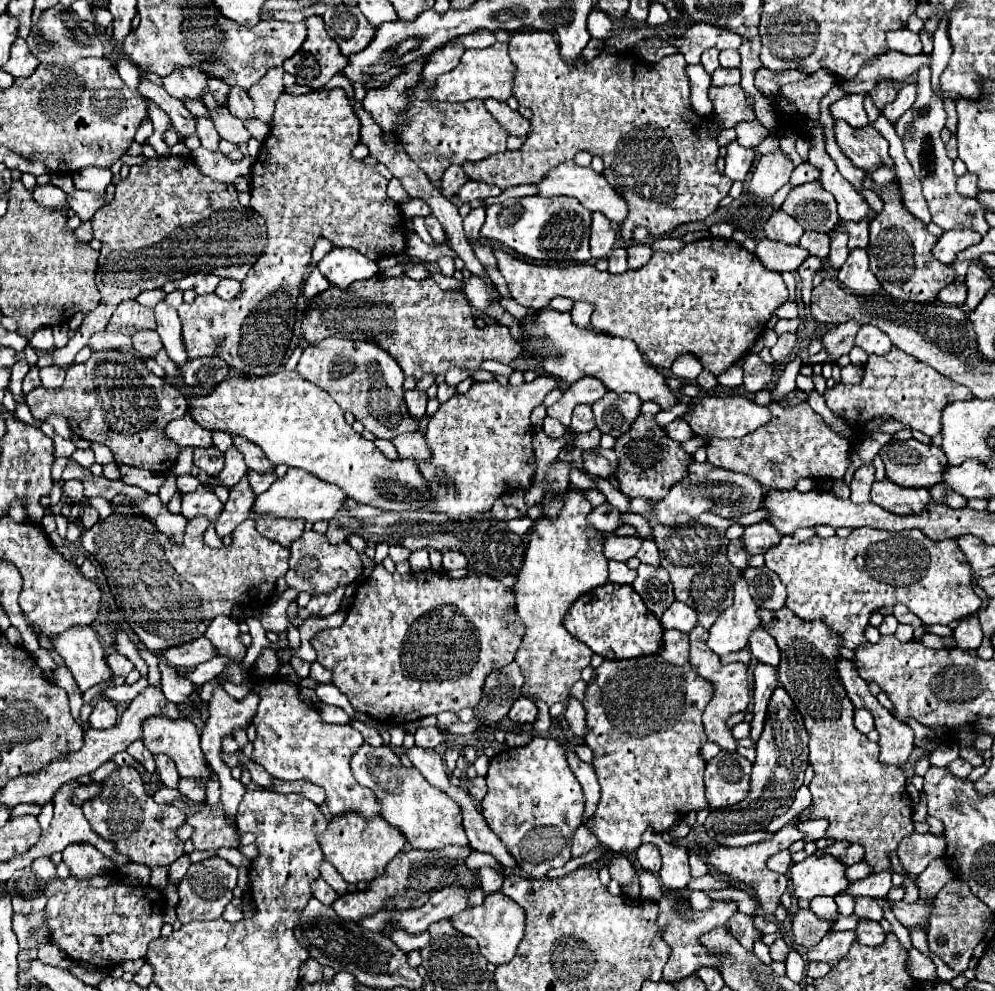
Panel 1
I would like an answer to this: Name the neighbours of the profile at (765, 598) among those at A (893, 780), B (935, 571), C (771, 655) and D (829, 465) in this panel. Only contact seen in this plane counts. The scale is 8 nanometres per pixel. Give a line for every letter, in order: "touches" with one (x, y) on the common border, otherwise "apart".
A: touches (771, 610)
B: touches (779, 580)
C: apart
D: apart

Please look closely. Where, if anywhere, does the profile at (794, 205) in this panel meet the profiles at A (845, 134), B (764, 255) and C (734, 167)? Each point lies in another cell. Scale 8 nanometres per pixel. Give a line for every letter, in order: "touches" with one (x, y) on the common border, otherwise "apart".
A: apart
B: apart
C: apart

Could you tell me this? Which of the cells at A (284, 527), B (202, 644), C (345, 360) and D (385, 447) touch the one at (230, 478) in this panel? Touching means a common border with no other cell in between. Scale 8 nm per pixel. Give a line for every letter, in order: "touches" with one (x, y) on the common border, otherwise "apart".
A: apart
B: apart
C: apart
D: apart

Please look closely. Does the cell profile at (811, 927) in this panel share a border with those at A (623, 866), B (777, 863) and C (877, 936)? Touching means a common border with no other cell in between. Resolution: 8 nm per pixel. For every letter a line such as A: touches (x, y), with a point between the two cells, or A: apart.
A: apart
B: apart
C: apart

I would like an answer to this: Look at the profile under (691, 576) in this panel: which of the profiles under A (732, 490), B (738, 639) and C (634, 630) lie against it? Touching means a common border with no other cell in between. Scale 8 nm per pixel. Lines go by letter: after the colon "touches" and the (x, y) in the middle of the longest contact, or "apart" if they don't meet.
A: touches (711, 512)
B: touches (731, 603)
C: apart

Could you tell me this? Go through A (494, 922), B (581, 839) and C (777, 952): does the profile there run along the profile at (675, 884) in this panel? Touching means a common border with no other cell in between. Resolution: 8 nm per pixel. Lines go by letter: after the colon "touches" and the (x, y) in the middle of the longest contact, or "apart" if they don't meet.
A: apart
B: apart
C: apart

